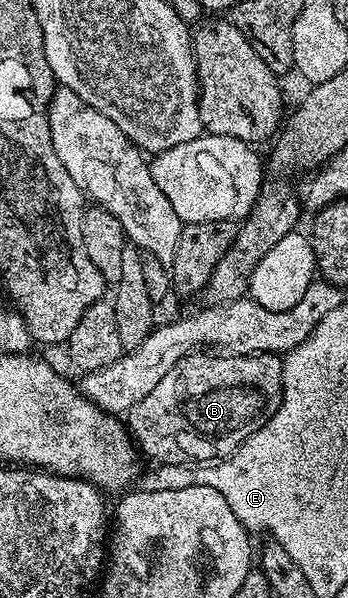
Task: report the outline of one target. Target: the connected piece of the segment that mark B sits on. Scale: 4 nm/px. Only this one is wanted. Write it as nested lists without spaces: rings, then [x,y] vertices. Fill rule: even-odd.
[[[201,349],[184,355],[174,367],[167,369],[167,373],[163,373],[163,377],[159,377],[159,385],[155,385],[155,389],[151,389],[151,393],[147,393],[147,397],[143,397],[133,404],[133,408],[127,413],[127,430],[134,444],[139,448],[140,454],[144,458],[146,455],[149,459],[157,459],[153,461],[158,464],[187,463],[190,465],[208,465],[214,461],[226,459],[227,456],[233,454],[245,442],[245,438],[255,430],[258,424],[272,415],[273,410],[281,403],[282,362],[282,356],[279,355],[226,355],[224,353],[206,353]]]

